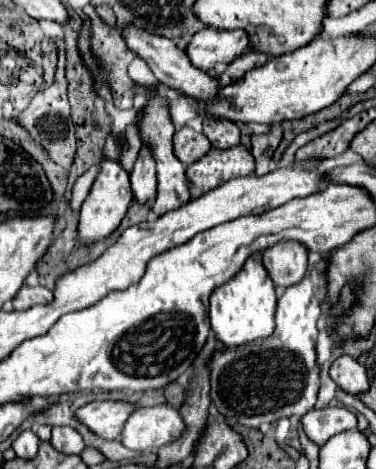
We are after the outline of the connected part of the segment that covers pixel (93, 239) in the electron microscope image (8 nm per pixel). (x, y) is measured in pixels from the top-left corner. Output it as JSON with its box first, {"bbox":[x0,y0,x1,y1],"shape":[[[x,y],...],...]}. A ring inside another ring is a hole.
{"bbox":[78,159,132,245],"shape":[[[104,159],[100,163],[100,175],[96,177],[86,201],[82,203],[80,211],[80,223],[78,223],[78,239],[82,245],[94,245],[98,241],[104,241],[108,235],[112,235],[120,221],[124,219],[130,203],[132,203],[132,191],[130,191],[130,177],[122,169],[118,161]]]}

